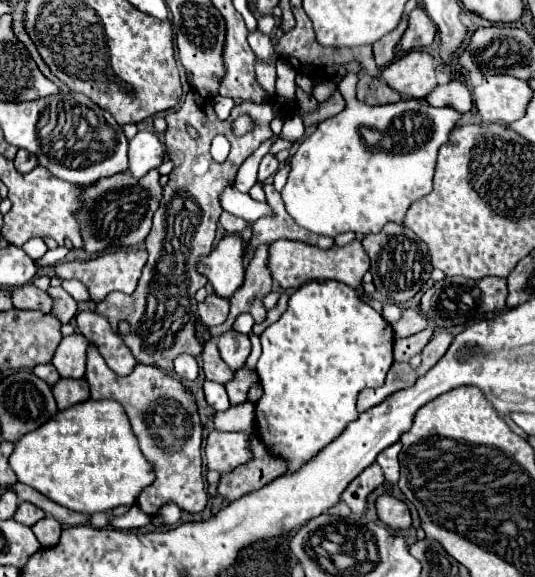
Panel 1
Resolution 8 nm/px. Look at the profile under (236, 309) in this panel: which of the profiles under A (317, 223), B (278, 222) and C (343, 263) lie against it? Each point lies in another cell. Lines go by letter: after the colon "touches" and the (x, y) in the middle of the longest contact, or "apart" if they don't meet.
A: apart
B: touches (255, 251)
C: touches (267, 265)

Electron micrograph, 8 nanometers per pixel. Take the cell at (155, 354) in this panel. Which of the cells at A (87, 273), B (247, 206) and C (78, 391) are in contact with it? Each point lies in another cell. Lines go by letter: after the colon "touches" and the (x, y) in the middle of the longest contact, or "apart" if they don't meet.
A: touches (137, 281)
B: touches (220, 194)
C: apart

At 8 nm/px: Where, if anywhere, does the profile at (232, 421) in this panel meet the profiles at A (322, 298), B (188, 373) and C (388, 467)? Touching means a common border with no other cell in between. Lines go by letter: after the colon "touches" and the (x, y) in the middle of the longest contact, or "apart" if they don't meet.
A: touches (254, 418)
B: apart
C: apart

